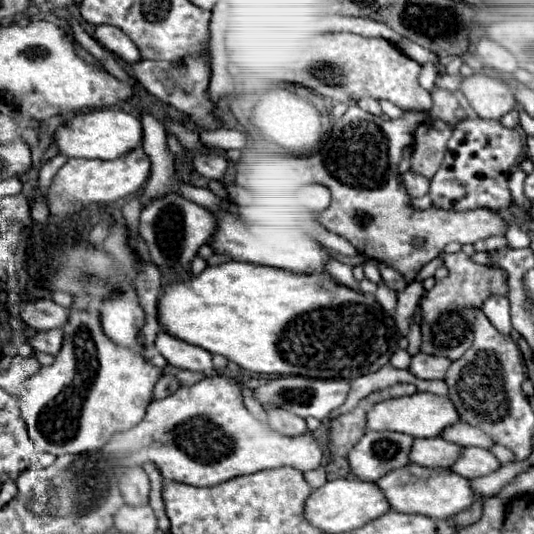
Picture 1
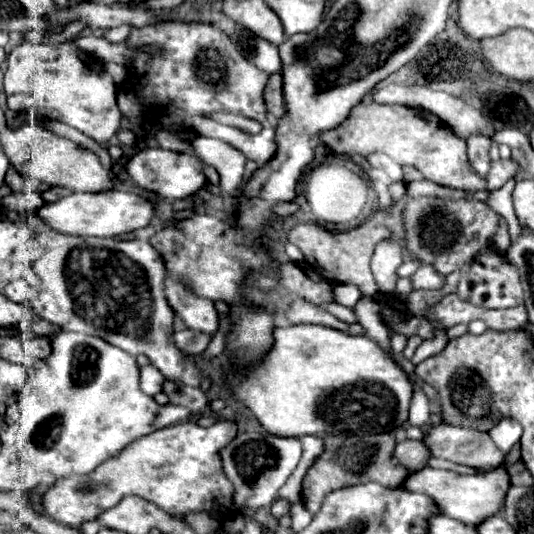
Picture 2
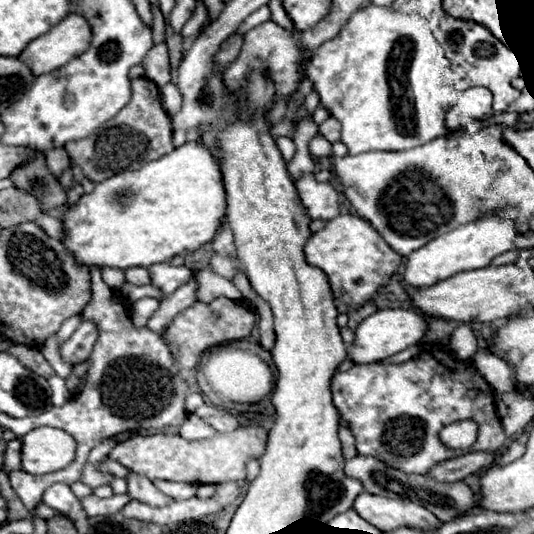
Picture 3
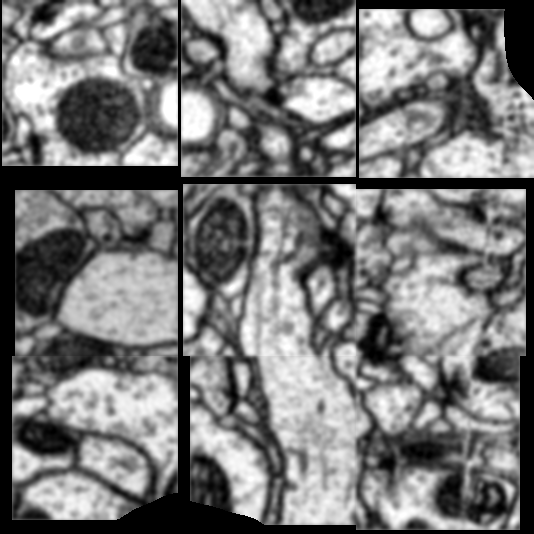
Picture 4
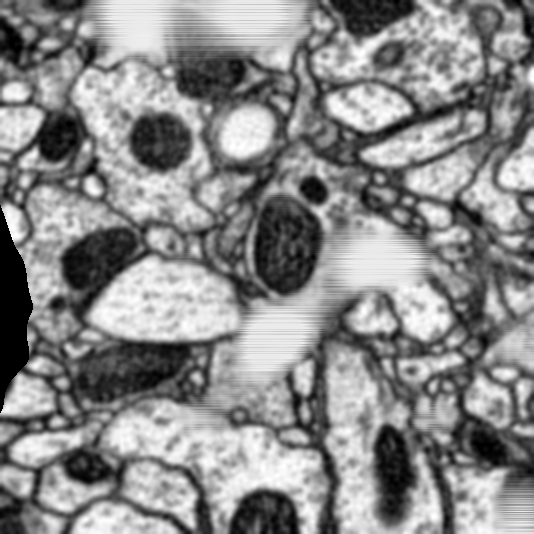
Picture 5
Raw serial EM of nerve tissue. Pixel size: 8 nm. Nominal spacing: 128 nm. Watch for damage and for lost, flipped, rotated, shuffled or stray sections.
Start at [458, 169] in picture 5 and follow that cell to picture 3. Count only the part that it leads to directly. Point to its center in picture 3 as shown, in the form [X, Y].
[357, 260]

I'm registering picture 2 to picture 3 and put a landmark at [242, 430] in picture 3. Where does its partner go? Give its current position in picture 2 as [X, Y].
[357, 146]

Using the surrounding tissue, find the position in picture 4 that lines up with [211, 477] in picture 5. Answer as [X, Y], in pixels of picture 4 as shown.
[148, 451]

